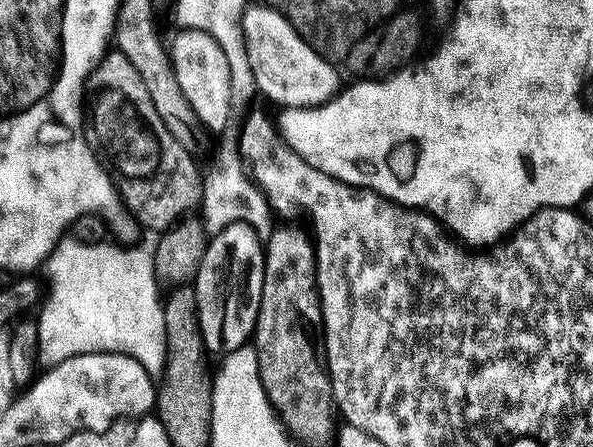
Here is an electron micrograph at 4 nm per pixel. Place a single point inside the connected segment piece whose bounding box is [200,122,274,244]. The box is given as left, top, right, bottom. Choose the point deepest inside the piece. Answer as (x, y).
(226, 185)

